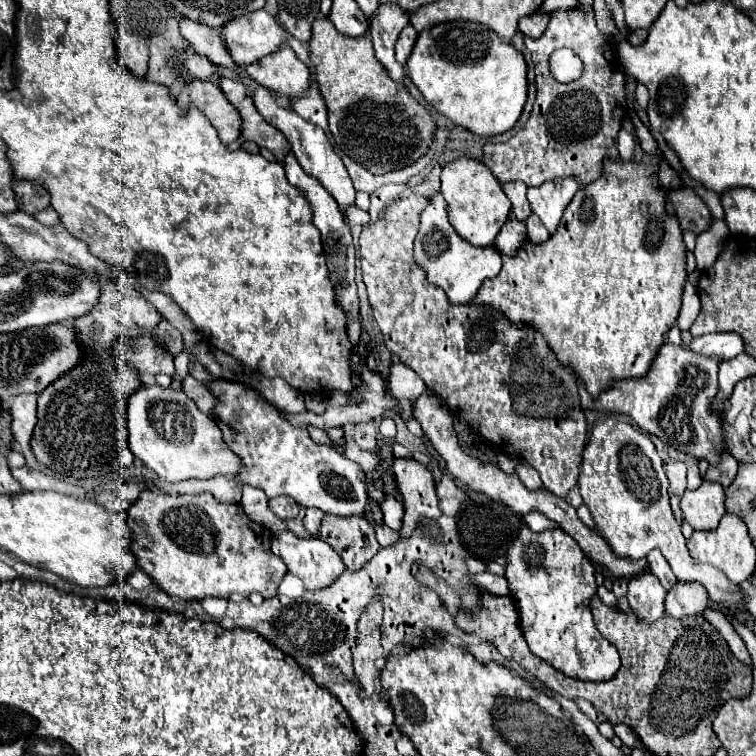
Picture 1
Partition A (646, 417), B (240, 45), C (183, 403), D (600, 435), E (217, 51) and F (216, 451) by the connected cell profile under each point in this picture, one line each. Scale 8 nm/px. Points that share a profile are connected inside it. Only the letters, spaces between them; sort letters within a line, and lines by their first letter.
A
B
C F
D
E

